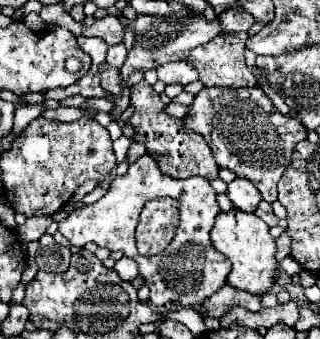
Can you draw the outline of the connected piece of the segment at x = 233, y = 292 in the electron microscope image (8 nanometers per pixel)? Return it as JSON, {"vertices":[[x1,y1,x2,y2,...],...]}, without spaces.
{"vertices":[[225,284,209,300,205,300,207,316,211,316,211,318,221,318,223,314,227,314,235,306,247,308,251,312,259,312,261,310,261,296,253,296,253,294,247,294,243,290,237,290,233,286]]}

